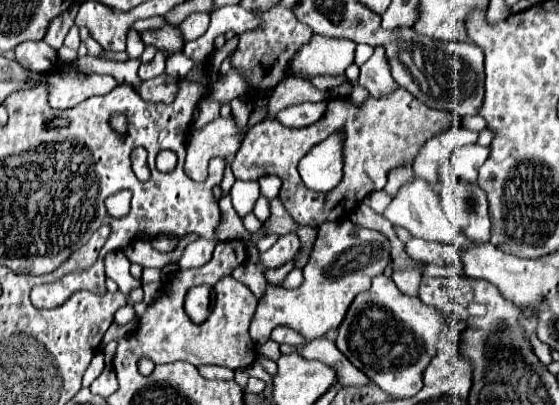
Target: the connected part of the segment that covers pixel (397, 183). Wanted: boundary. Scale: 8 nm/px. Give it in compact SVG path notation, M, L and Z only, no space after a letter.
M403 164L403 166L397 166L389 172L389 180L387 180L387 186L385 186L385 192L387 194L397 194L397 190L401 188L401 182L409 182L409 178L413 178L413 166L409 164Z

